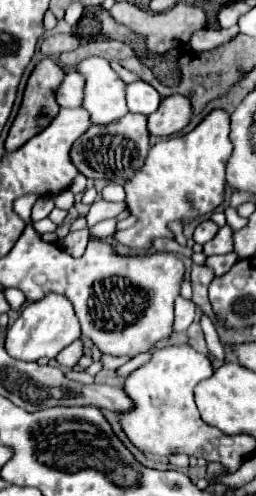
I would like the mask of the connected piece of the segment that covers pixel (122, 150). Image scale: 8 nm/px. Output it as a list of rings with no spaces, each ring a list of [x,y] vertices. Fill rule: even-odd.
[[[128,114],[120,118],[116,124],[108,126],[92,126],[74,146],[72,146],[72,162],[86,178],[104,178],[104,180],[130,180],[146,160],[150,148],[150,134],[146,128],[146,118],[140,114]]]

